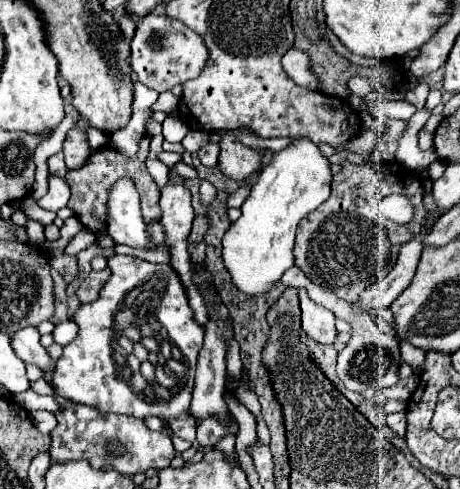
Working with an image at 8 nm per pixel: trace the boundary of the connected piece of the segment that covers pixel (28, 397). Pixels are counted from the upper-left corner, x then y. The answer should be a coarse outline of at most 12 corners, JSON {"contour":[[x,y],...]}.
{"contour":[[33,390],[21,392],[25,410],[57,412],[59,404],[51,396]]}

